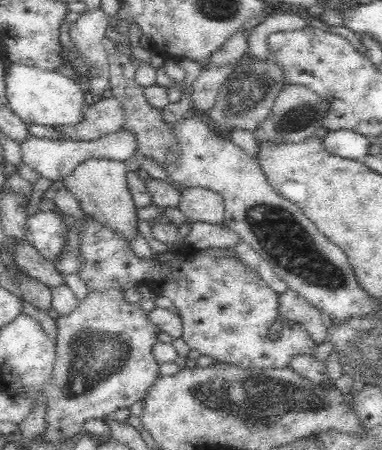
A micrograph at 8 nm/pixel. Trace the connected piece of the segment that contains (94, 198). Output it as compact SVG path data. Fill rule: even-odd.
M89 158L82 161L76 168L62 181L68 191L80 203L80 207L87 217L96 220L99 224L114 230L117 234L122 234L129 242L133 243L138 232L138 217L136 217L136 206L132 201L130 189L126 182L128 172L122 161L112 159Z

